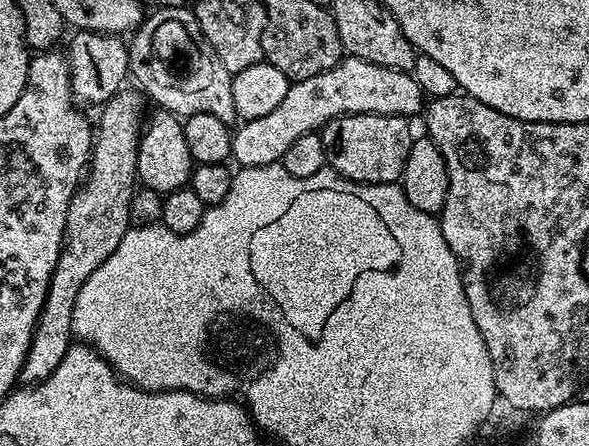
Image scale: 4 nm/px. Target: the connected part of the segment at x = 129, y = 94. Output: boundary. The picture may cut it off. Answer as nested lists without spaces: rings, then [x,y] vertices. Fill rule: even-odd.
[[[122,87],[120,92],[116,92],[100,109],[101,117],[97,124],[95,120],[93,151],[89,153],[87,171],[69,203],[59,260],[55,262],[33,341],[21,367],[20,379],[26,385],[47,379],[63,354],[67,354],[73,336],[75,298],[79,298],[83,282],[87,282],[87,278],[91,278],[91,274],[95,274],[95,270],[99,270],[99,266],[103,266],[103,262],[115,254],[115,246],[123,242],[123,234],[127,234],[131,227],[129,207],[139,184],[137,147],[143,133],[141,119],[145,116],[147,100],[136,87],[129,87]]]

